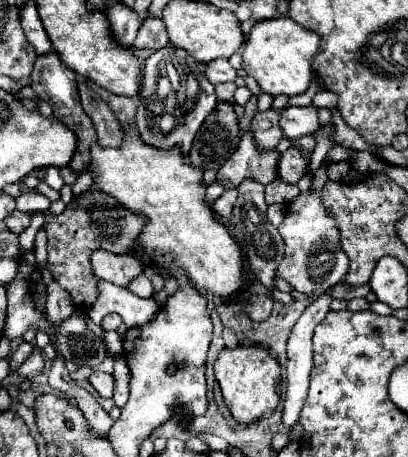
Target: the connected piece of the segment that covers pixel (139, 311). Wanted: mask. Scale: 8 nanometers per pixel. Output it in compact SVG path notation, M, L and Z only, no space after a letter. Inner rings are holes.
M96 280L98 298L90 308L90 320L100 324L102 318L110 312L118 312L126 324L126 328L136 328L152 322L156 318L160 306L154 298L140 298L126 288L114 286L106 280Z

